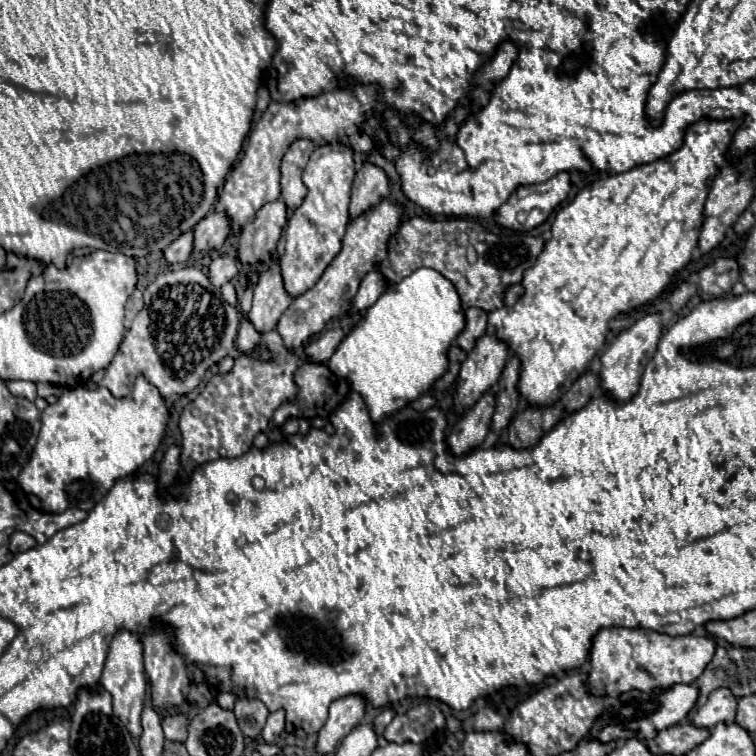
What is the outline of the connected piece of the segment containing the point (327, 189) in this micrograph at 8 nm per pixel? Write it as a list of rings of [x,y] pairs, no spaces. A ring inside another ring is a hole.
[[[317,146],[303,170],[303,184],[307,186],[307,196],[299,208],[289,218],[285,232],[285,252],[279,258],[279,268],[283,276],[285,290],[291,298],[307,292],[329,266],[329,262],[341,250],[341,238],[349,222],[349,196],[355,176],[353,150],[343,146]]]

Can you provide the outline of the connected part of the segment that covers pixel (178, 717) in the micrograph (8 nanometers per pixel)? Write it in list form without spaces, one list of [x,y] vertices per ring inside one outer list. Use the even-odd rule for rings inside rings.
[[[175,714],[175,716],[163,718],[163,732],[165,732],[165,738],[171,742],[185,742],[187,726],[189,726],[187,714]]]

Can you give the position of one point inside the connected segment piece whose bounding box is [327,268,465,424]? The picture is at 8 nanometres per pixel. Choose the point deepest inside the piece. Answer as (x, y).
(397, 350)

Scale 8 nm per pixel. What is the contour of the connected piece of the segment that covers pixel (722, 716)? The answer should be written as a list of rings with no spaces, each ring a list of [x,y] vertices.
[[[717,688],[709,694],[709,700],[693,716],[693,724],[699,728],[713,728],[717,722],[731,724],[737,712],[737,698],[729,688]]]

